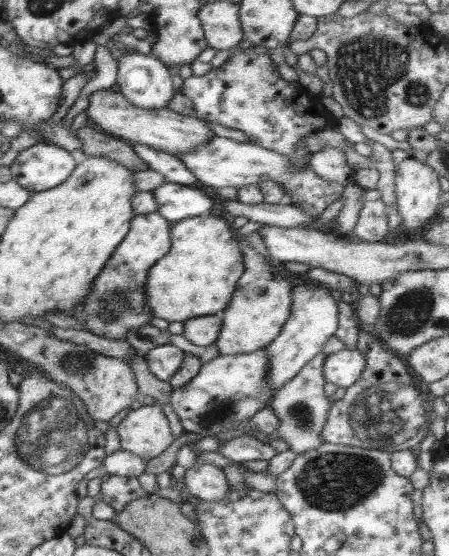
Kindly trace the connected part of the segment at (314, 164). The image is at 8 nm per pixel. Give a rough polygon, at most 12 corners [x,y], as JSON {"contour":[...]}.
{"contour":[[325,146],[308,158],[324,180],[348,185],[355,171],[341,148]]}

